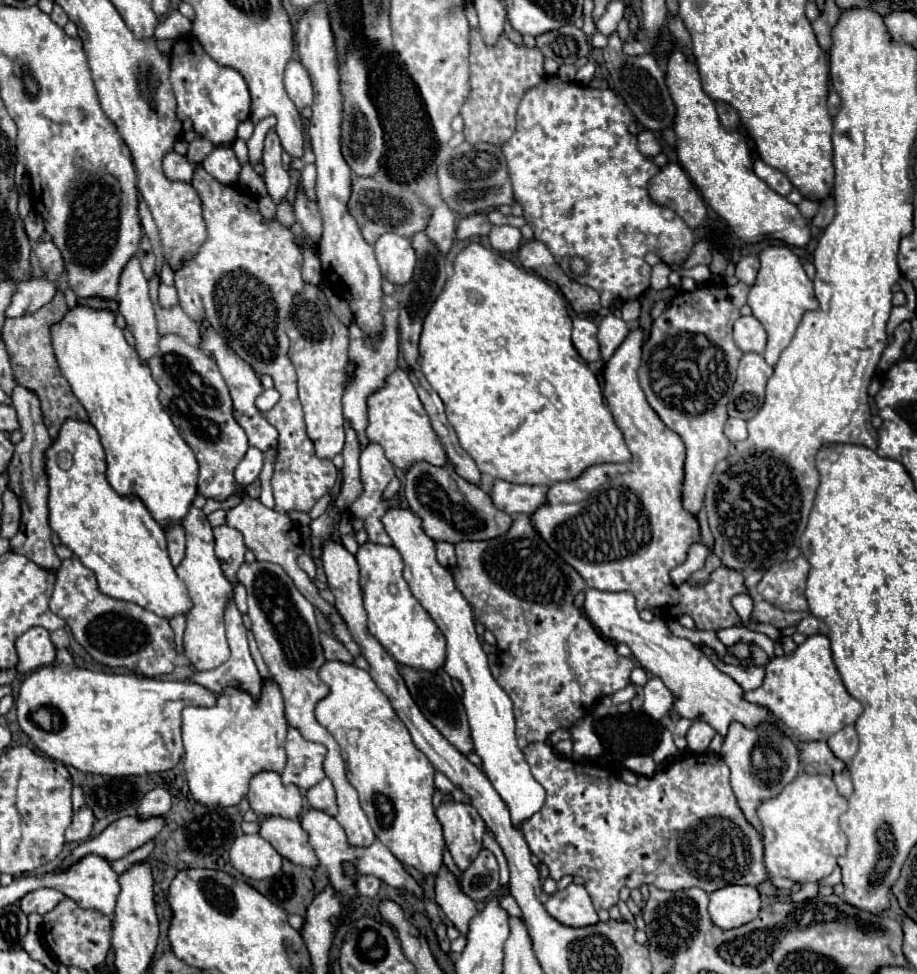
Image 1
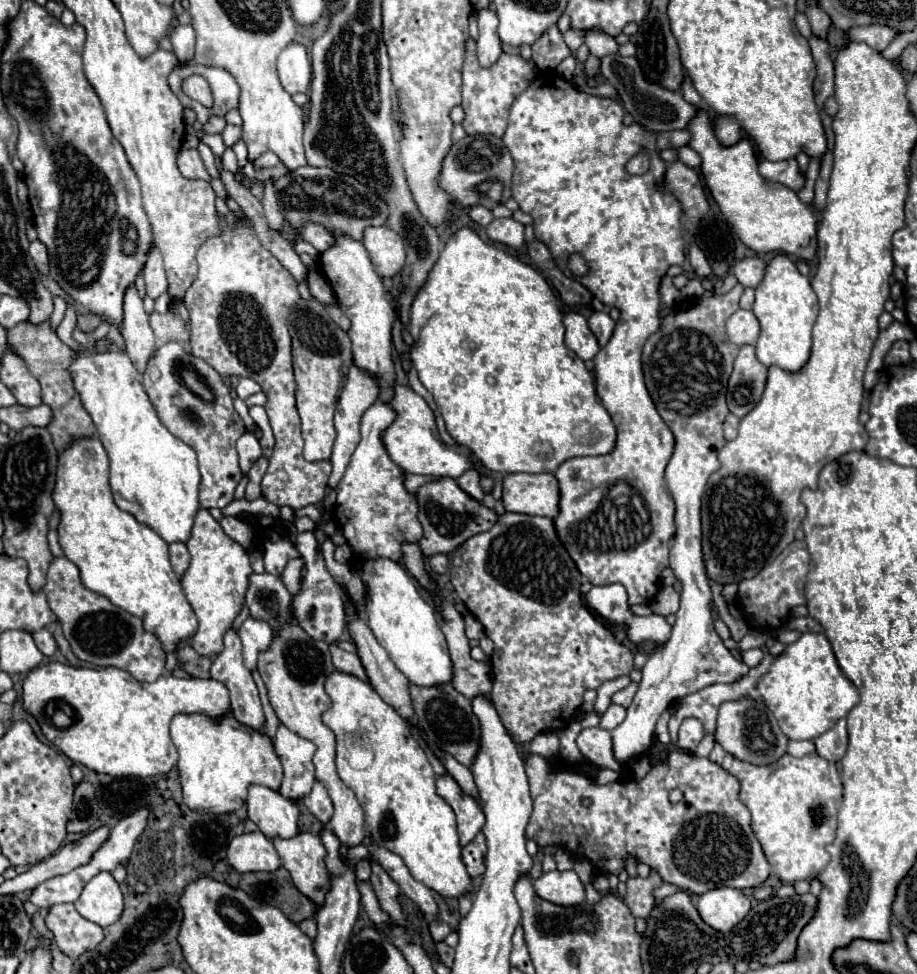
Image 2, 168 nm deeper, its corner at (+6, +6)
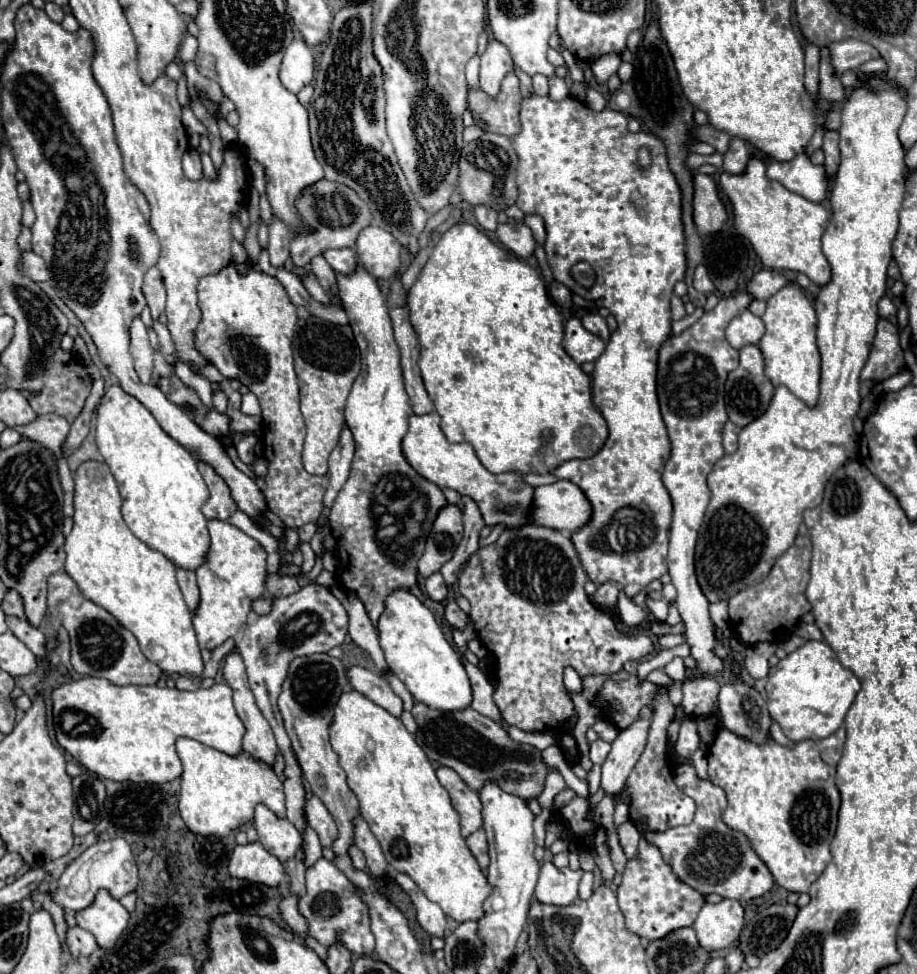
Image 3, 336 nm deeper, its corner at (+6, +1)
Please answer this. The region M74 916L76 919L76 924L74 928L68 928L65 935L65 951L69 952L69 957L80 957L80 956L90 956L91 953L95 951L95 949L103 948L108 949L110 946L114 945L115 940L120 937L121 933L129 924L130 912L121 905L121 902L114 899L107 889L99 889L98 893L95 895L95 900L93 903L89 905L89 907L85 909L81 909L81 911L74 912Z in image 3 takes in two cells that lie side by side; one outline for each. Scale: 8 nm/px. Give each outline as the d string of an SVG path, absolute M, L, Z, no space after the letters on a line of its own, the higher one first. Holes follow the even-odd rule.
M99 889L93 903L74 916L76 924L95 937L98 948L108 949L129 924L130 912L107 889Z
M75 924L74 928L68 928L65 935L65 951L69 952L69 957L90 956L98 949L97 940L85 929Z

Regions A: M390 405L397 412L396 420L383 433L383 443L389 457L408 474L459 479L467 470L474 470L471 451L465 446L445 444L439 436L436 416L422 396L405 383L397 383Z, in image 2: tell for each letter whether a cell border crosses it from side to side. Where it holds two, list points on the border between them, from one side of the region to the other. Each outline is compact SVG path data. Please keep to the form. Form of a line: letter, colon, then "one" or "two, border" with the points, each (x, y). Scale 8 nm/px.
A: one

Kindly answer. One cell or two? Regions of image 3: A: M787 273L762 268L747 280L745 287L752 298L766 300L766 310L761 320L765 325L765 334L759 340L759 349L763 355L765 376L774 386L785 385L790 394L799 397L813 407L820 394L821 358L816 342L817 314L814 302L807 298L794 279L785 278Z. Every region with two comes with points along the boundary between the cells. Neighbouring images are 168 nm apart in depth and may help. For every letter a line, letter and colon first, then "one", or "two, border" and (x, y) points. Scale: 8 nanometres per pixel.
A: two, border (789, 279), (777, 292), (766, 300)

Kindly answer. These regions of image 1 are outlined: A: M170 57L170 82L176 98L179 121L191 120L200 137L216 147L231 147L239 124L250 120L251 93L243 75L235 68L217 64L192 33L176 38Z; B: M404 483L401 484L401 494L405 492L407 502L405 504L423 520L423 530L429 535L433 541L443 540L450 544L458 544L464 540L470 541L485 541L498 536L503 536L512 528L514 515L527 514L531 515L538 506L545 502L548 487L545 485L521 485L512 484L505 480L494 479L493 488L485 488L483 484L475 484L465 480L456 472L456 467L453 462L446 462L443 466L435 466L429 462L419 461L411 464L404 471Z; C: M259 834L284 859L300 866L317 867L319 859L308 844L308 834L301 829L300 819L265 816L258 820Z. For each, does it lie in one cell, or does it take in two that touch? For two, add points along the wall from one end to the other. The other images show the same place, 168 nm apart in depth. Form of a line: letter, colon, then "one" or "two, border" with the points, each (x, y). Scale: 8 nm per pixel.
A: one
B: two, border (488, 489), (492, 503), (512, 516)
C: one

